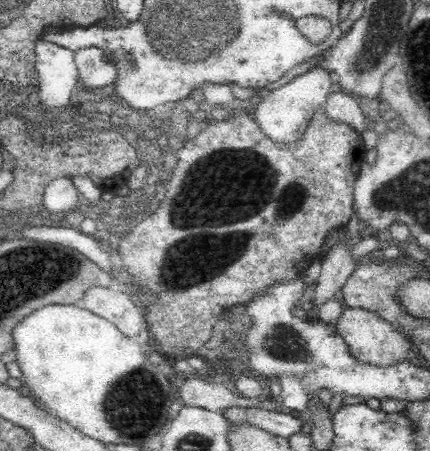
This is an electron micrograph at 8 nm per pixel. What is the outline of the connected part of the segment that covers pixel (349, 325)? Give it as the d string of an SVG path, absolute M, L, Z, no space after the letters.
M345 307L338 318L337 331L341 339L348 346L349 353L359 362L369 365L383 366L396 365L399 361L407 359L407 355L413 346L409 336L399 326L393 326L385 318L365 308Z

